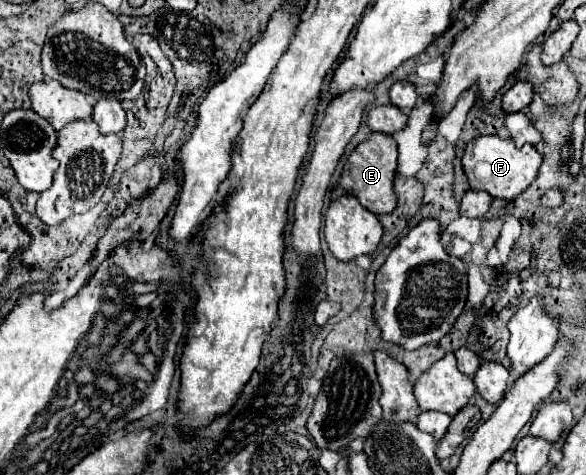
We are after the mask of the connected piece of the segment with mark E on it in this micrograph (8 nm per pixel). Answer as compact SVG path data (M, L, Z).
M371 133L367 141L359 143L347 163L343 165L343 175L339 183L333 187L331 197L353 193L363 207L367 207L371 213L391 213L395 209L395 193L393 193L393 181L395 181L395 167L397 167L397 143L391 135L385 133Z

